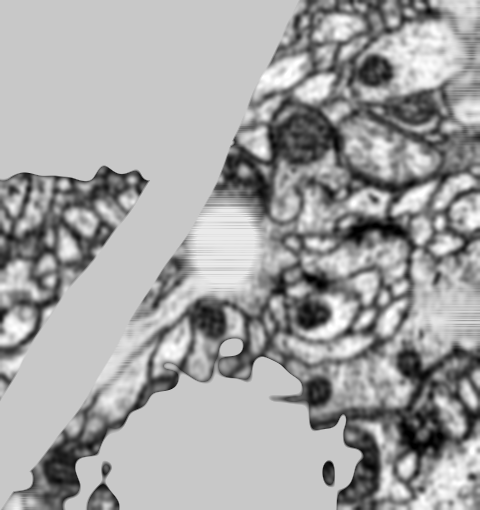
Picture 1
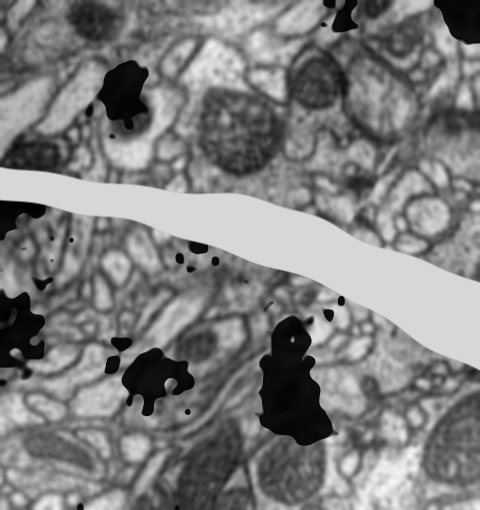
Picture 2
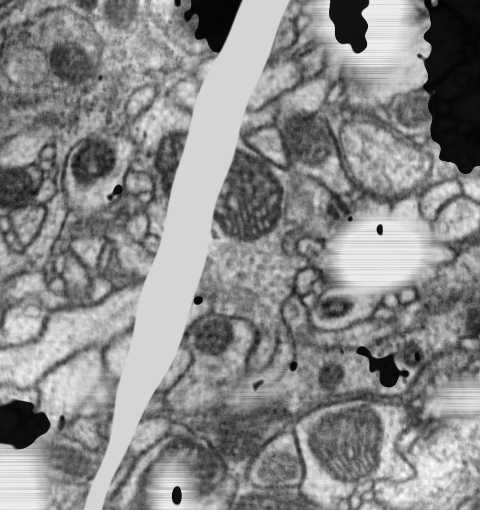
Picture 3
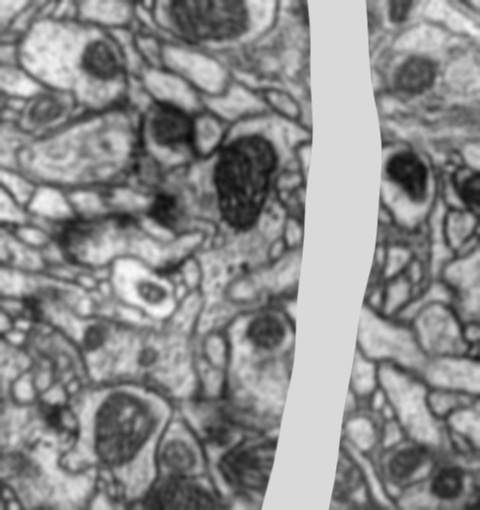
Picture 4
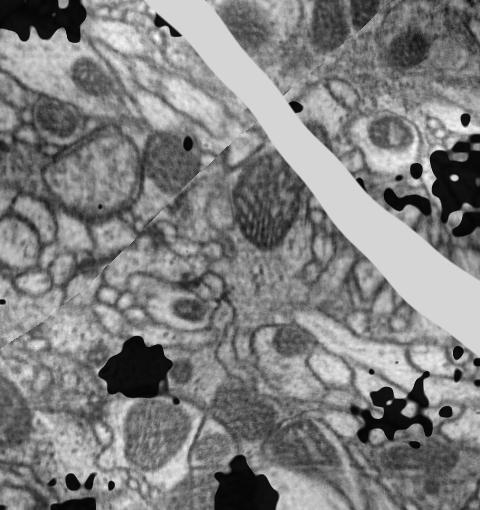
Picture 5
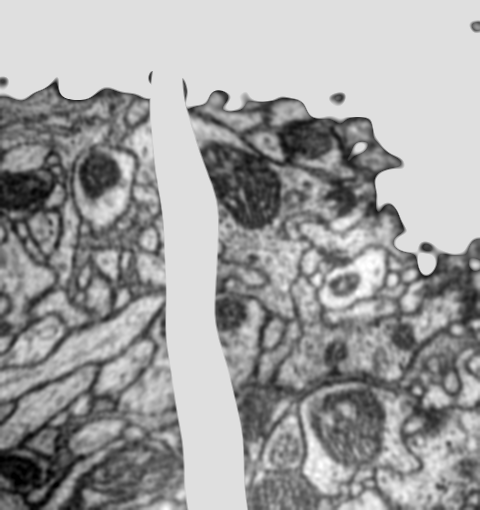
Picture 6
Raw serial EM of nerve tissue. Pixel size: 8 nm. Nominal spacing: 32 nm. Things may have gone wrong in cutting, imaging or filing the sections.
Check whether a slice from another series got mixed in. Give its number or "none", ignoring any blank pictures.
none

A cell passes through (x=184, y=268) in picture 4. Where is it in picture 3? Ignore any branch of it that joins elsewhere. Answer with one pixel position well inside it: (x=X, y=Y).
(x=305, y=277)

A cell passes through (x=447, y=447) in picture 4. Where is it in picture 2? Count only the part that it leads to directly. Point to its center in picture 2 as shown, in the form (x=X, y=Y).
(x=99, y=400)

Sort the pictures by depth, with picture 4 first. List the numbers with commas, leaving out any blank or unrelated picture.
4, 6, 3, 5, 1, 2

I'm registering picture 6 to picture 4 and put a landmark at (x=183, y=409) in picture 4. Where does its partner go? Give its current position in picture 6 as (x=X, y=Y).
(x=288, y=401)

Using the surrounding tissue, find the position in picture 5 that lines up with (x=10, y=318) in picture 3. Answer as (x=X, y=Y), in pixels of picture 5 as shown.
(x=441, y=354)

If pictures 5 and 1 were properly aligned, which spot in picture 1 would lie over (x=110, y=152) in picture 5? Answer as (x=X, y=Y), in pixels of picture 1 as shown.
(x=367, y=133)

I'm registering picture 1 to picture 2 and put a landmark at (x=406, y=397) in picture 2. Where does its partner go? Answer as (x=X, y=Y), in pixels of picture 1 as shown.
(x=454, y=368)

